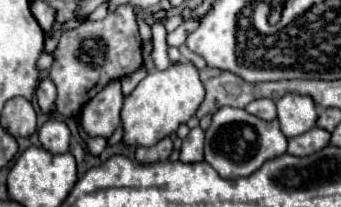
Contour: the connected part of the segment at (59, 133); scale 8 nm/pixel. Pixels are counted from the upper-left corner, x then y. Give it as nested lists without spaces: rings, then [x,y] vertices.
[[[51,118],[39,128],[39,142],[51,154],[65,154],[69,150],[69,138],[71,132],[59,118]]]

